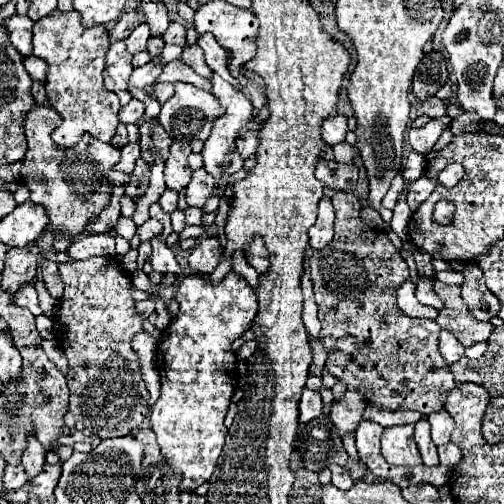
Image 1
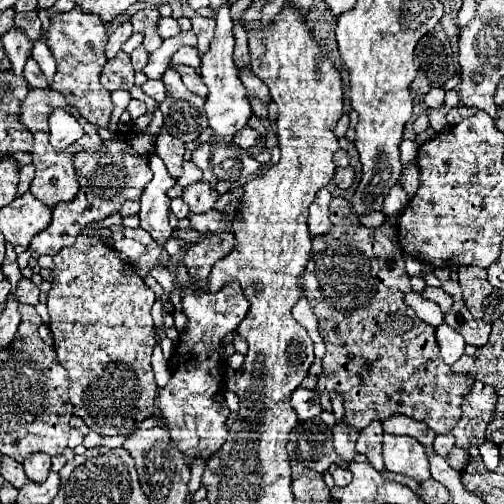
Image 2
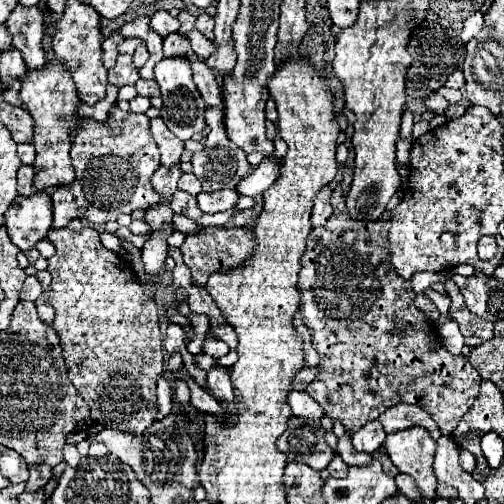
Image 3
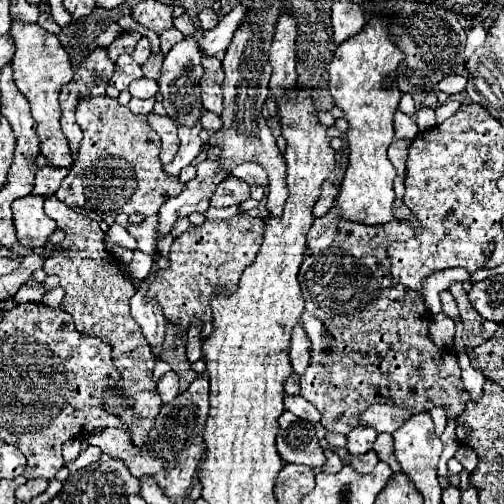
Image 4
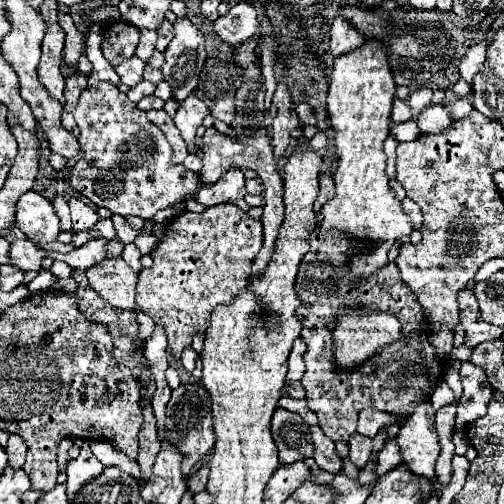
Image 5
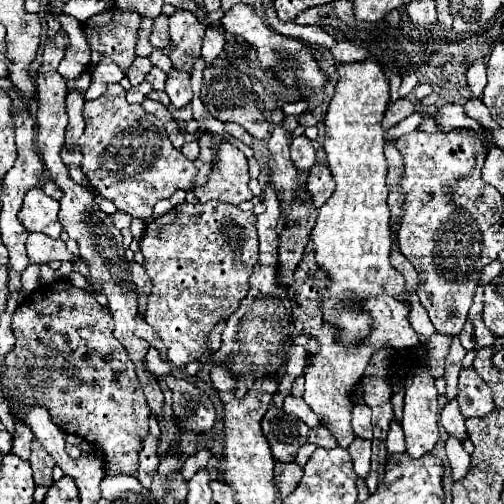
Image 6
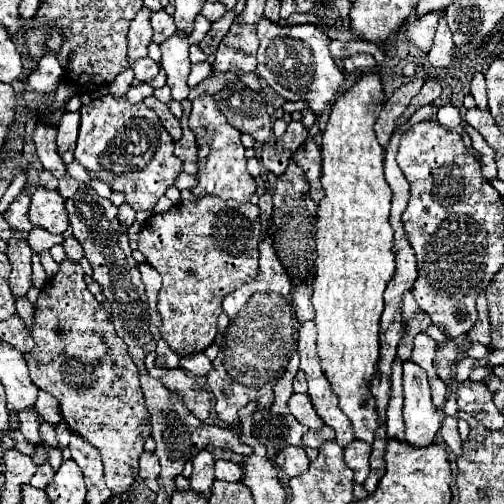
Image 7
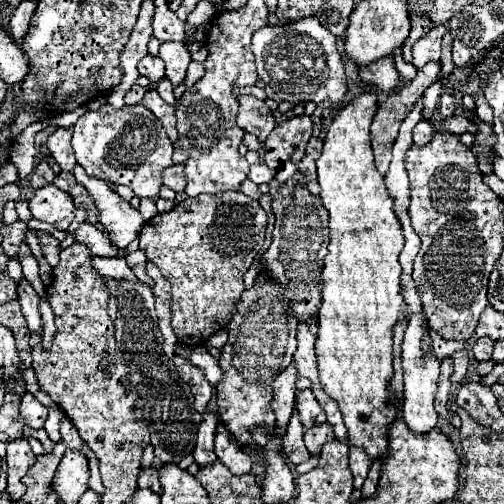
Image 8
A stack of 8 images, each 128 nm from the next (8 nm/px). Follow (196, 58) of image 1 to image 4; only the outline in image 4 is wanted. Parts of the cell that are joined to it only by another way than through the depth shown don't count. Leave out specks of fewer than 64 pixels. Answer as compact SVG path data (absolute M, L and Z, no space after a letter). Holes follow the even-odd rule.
M170 28L170 30L166 30L166 32L162 32L160 34L160 50L162 50L162 54L166 54L176 42L180 42L184 36L182 36L182 32L178 32L176 28Z

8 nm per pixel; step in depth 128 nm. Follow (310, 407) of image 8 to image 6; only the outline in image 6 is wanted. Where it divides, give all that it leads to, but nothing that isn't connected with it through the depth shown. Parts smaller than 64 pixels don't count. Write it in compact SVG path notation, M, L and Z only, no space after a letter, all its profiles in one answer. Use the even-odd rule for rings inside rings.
M286 396L286 400L284 400L284 412L298 416L298 418L300 418L300 420L304 420L310 428L320 426L320 418L310 410L310 406L308 406L302 398Z

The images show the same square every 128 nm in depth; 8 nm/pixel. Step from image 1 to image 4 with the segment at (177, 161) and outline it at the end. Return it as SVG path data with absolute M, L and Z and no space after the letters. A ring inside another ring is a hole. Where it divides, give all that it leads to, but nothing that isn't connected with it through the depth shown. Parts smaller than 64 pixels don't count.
M148 114L148 122L154 128L154 132L162 140L162 150L160 150L160 160L162 164L170 164L174 154L178 152L178 134L176 134L176 124L166 118L166 116L156 116Z

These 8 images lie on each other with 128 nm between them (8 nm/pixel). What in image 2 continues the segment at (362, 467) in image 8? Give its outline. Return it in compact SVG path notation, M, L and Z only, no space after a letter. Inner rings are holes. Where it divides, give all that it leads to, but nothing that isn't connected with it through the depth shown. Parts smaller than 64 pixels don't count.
M372 422L370 426L360 430L360 436L356 440L356 452L368 456L368 462L378 470L384 472L384 460L382 460L382 424Z

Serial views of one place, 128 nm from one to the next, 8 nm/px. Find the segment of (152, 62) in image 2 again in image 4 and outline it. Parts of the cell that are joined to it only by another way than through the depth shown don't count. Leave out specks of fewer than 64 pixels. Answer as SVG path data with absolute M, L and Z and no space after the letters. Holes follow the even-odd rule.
M238 4L230 14L226 14L220 24L214 30L202 32L202 36L198 38L198 46L204 54L208 56L216 56L226 52L226 48L230 46L230 40L234 36L234 30L242 24L246 16L246 8L242 4Z

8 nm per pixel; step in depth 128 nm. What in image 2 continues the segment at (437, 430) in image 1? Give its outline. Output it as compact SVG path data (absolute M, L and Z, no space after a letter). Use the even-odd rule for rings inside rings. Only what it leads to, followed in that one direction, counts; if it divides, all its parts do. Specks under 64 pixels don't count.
M450 432L436 436L436 440L434 440L434 450L436 450L436 454L440 454L442 458L446 458L452 448L454 448L454 438L452 438Z

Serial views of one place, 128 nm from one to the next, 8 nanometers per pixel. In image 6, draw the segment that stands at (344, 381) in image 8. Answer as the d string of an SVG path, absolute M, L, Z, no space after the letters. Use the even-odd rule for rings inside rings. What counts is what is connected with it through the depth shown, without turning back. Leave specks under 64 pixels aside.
M368 58L356 64L338 66L336 92L326 112L326 140L324 150L328 156L328 168L336 182L334 194L318 210L318 220L312 230L312 242L316 250L316 262L330 276L330 286L324 290L324 320L340 330L344 344L354 350L356 344L370 334L372 316L362 312L358 302L338 306L338 296L352 292L356 296L388 294L402 300L410 310L410 320L430 320L419 297L410 294L404 276L390 264L390 210L386 204L386 156L384 156L384 132L382 118L390 100L388 78L382 66ZM354 404L352 410L352 430L360 438L373 438L371 410L366 404Z

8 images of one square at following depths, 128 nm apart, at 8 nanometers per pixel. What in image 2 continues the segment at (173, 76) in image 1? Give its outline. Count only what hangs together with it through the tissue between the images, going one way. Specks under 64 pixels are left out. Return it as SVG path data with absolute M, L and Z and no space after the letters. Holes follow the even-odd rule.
M174 66L174 68L176 68L176 72L182 76L184 84L186 84L194 94L198 94L198 96L202 96L202 98L208 96L208 88L206 88L206 84L202 82L198 70L188 68L188 66Z

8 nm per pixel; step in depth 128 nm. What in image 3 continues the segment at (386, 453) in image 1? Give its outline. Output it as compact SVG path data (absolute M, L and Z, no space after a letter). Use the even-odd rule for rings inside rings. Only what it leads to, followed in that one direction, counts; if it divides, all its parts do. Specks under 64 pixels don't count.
M408 428L396 434L388 434L384 444L392 464L402 474L410 474L424 498L434 498L436 490L436 476L434 476L434 452L436 452L436 440L420 428Z

